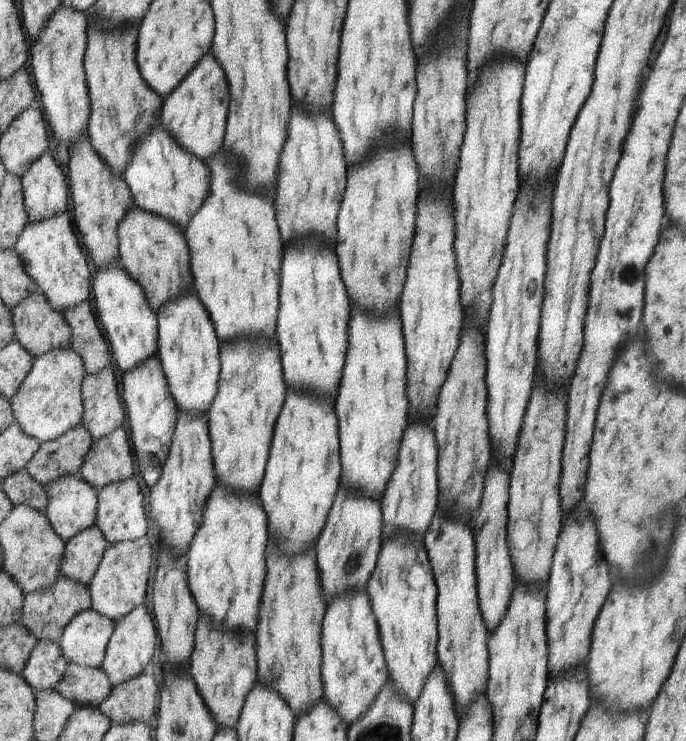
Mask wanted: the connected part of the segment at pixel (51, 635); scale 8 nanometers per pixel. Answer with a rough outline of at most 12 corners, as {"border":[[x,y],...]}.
{"border":[[61,577],[26,595],[21,623],[59,644],[66,626],[94,608],[90,587]]}

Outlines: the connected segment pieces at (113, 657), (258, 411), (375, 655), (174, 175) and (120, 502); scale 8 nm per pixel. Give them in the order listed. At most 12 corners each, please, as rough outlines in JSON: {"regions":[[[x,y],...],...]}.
{"regions":[[[147,608],[116,622],[102,668],[113,687],[137,678],[157,650]],[[222,344],[218,482],[258,494],[287,383],[279,346]],[[366,589],[332,599],[324,700],[354,725],[390,678]],[[161,113],[124,174],[134,202],[183,232],[211,170]],[[134,477],[98,491],[97,525],[111,546],[147,536]]]}

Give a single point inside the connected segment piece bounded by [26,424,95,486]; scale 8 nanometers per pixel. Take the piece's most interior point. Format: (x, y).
(65, 456)

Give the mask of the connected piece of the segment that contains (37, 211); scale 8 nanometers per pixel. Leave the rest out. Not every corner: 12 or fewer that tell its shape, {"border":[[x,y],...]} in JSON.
{"border":[[47,151],[22,178],[28,222],[69,210],[69,184]]}

